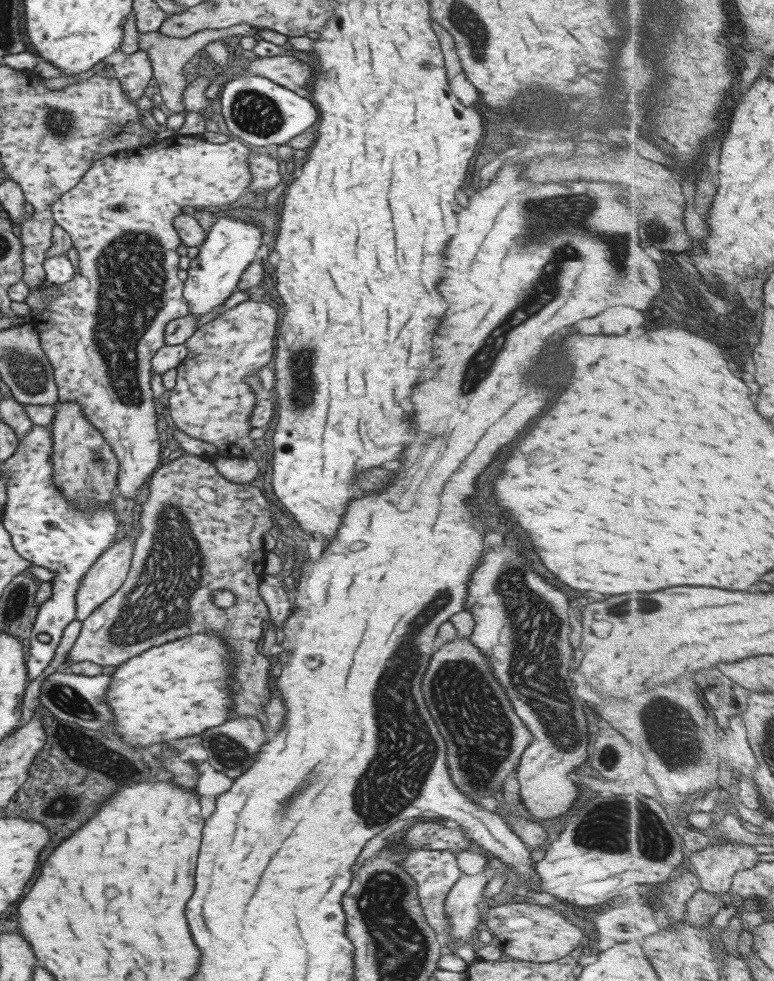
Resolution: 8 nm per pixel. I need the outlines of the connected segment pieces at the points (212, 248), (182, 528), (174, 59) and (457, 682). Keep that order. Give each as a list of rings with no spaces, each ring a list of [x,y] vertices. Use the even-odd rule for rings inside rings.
[[[217,217],[198,246],[197,255],[189,261],[183,282],[182,297],[188,306],[188,314],[193,316],[200,317],[211,312],[236,290],[241,273],[253,260],[255,250],[264,243],[259,227],[233,218]]]
[[[184,454],[176,459],[171,460],[168,464],[163,464],[160,468],[153,471],[153,474],[148,478],[147,485],[144,489],[145,492],[143,504],[140,505],[141,512],[139,512],[138,520],[140,527],[139,535],[133,542],[133,552],[131,557],[131,564],[126,574],[125,580],[121,583],[121,586],[111,595],[105,602],[102,602],[85,620],[81,621],[81,630],[73,642],[73,646],[65,660],[75,664],[75,662],[91,662],[92,664],[98,665],[99,667],[111,666],[117,667],[119,664],[125,663],[125,660],[149,650],[155,646],[166,644],[178,639],[183,636],[189,636],[189,634],[219,634],[219,637],[223,636],[225,645],[229,645],[229,649],[233,652],[233,663],[235,666],[230,668],[230,683],[228,686],[231,687],[231,700],[232,709],[237,716],[254,716],[262,726],[266,727],[266,716],[263,712],[264,704],[269,702],[269,690],[267,687],[267,672],[273,671],[272,661],[265,660],[255,648],[257,648],[257,641],[261,638],[261,622],[268,618],[268,608],[263,602],[263,599],[258,595],[258,582],[263,574],[264,568],[264,546],[262,545],[262,536],[267,534],[269,528],[274,526],[273,508],[271,503],[268,501],[265,494],[261,490],[254,490],[249,484],[235,484],[225,480],[217,471],[216,468],[211,464],[209,456],[207,455],[189,455]],[[213,590],[230,590],[235,596],[235,603],[231,607],[221,609],[215,607],[209,599],[209,593]]]
[[[235,24],[235,26],[228,26],[227,28],[219,29],[203,29],[186,36],[170,37],[161,34],[158,30],[153,32],[137,33],[138,50],[144,50],[150,62],[150,70],[152,77],[155,78],[159,88],[159,94],[162,102],[163,111],[166,116],[175,114],[176,112],[187,112],[185,104],[182,102],[182,92],[184,91],[185,77],[181,75],[181,68],[183,65],[204,46],[216,40],[222,40],[231,35],[252,36],[256,33],[256,28],[247,26],[247,24]]]
[[[456,637],[442,647],[436,646],[423,673],[421,692],[425,706],[445,740],[447,768],[455,788],[477,804],[480,798],[486,800],[487,796],[501,792],[505,778],[519,765],[519,756],[532,736],[521,719],[513,714],[487,658],[469,638]]]

